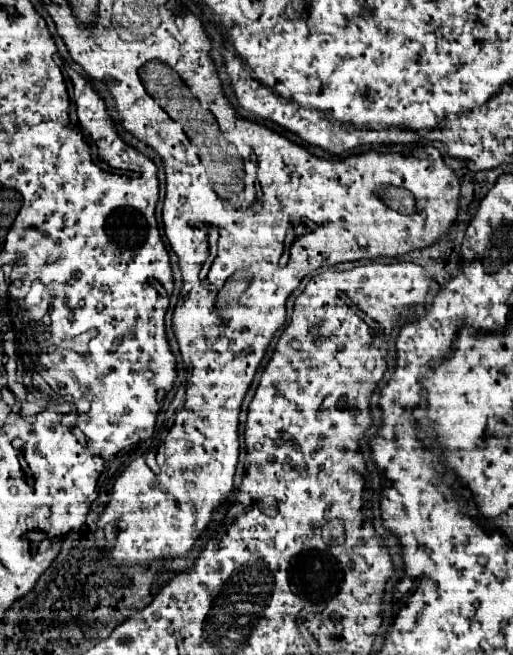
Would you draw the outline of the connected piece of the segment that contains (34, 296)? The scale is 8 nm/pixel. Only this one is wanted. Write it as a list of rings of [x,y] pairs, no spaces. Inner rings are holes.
[[[39,281],[33,282],[28,294],[25,297],[25,307],[31,307],[38,305],[41,302],[42,295],[46,290],[50,290],[51,287],[47,287]]]

